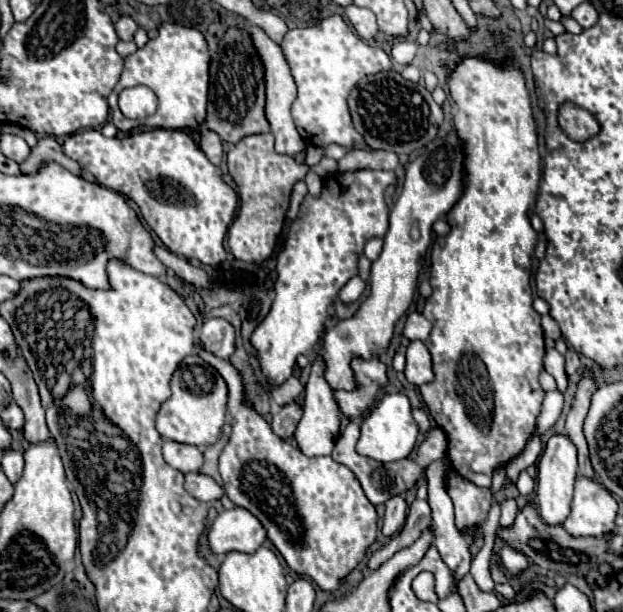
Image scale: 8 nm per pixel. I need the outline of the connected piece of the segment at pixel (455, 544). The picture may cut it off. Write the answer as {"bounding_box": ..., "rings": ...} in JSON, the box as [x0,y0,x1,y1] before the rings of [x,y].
{"bounding_box":[433,507,471,581],"rings":[[[447,507],[433,509],[433,525],[435,525],[435,547],[445,559],[449,571],[453,571],[453,579],[461,581],[469,573],[471,553],[467,539],[457,531],[453,523],[453,511]]]}

